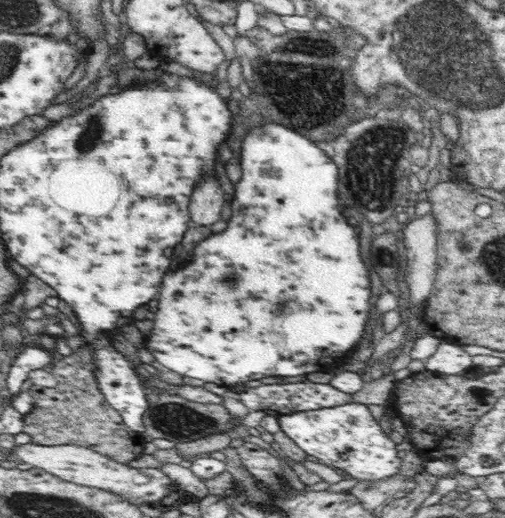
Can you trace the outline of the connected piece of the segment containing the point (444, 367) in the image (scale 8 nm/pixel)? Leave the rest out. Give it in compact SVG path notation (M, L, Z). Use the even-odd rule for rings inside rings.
M441 341L437 351L423 360L429 371L443 375L462 375L473 364L473 356L466 353L460 345Z

